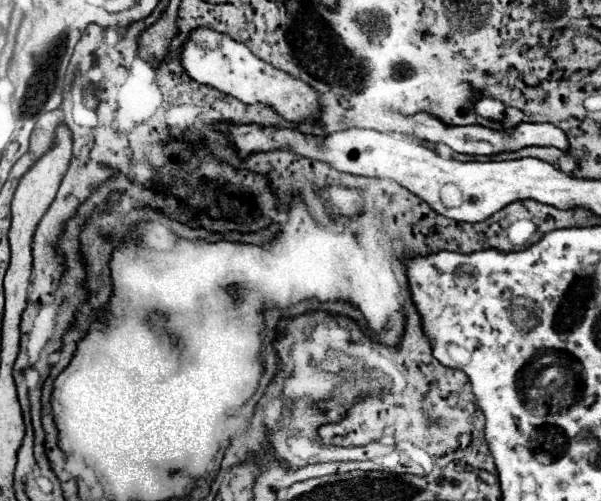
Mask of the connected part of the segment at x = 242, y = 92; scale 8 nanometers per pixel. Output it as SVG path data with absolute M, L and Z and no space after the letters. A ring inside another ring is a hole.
M194 28L180 50L180 64L192 80L222 90L224 94L230 94L244 104L270 104L284 120L304 122L316 120L320 114L318 92L312 86L296 80L294 76L288 76L286 72L280 72L278 68L272 68L268 62L256 58L244 44L232 40L228 34L220 34L210 28Z

